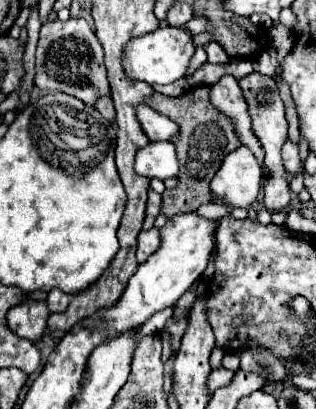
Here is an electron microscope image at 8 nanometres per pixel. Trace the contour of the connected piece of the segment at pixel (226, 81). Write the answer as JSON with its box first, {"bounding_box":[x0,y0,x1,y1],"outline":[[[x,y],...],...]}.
{"bounding_box":[211,76,265,166],"outline":[[[223,76],[217,84],[213,84],[211,86],[211,102],[221,114],[225,114],[233,122],[235,134],[241,140],[241,144],[245,144],[255,154],[259,166],[263,166],[265,152],[261,148],[261,142],[253,134],[251,116],[247,112],[247,102],[243,98],[243,92],[241,92],[237,80],[233,76]]]}

